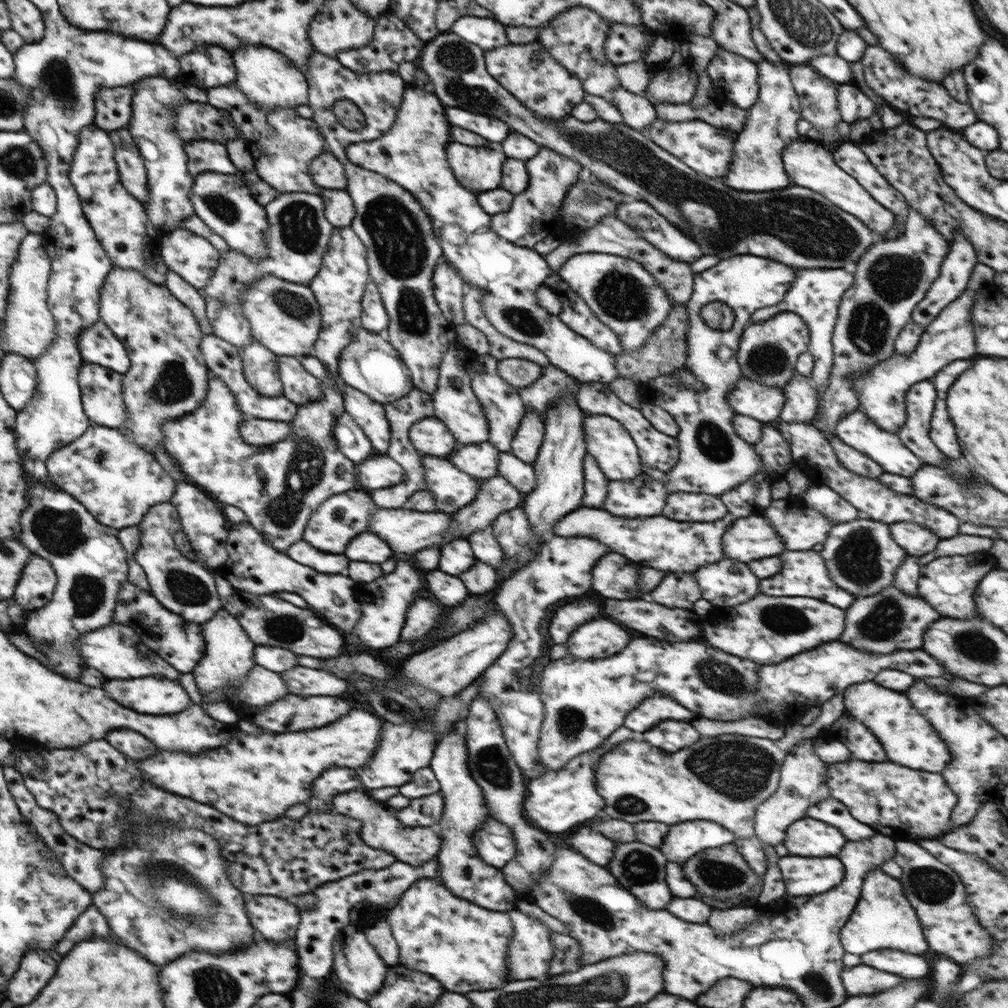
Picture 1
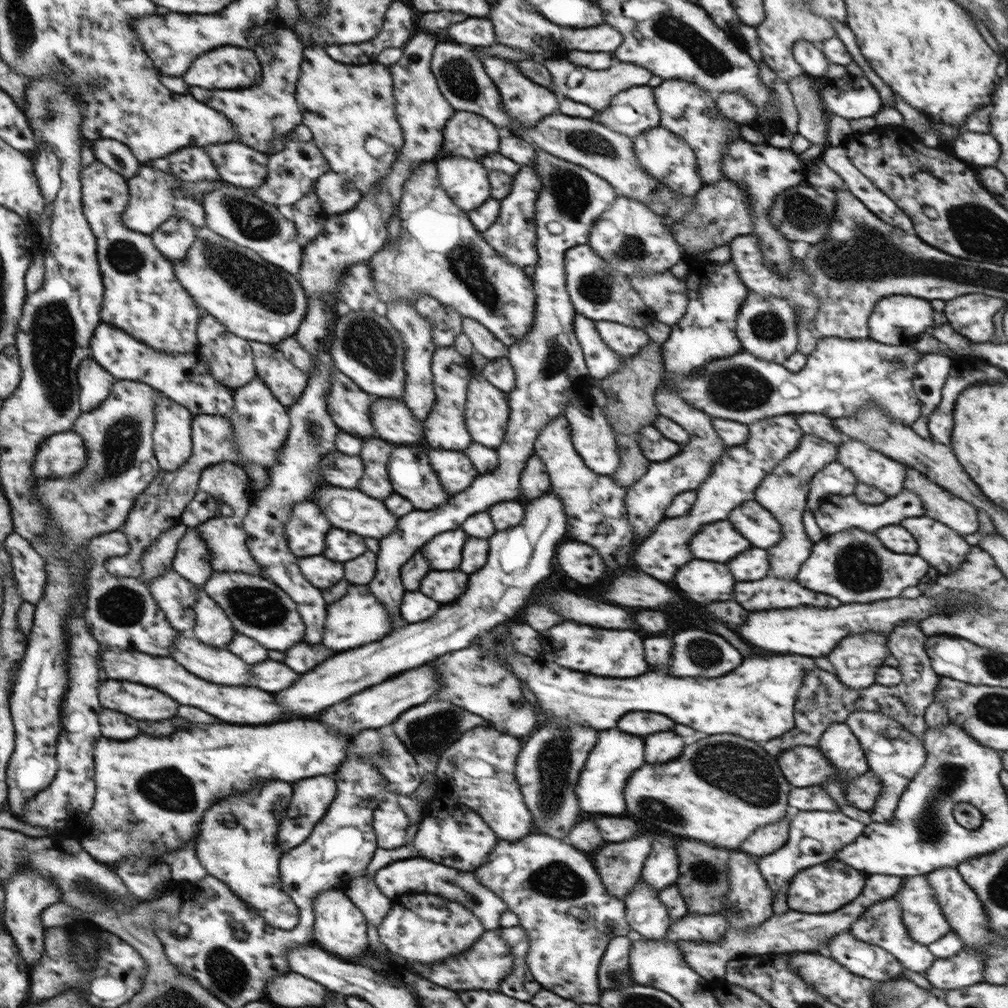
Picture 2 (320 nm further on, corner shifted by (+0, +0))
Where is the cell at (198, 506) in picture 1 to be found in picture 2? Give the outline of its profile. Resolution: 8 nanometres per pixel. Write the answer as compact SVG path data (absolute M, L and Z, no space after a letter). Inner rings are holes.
M189 527L187 534L181 538L172 569L190 583L201 587L213 574L212 551L206 547L196 527Z

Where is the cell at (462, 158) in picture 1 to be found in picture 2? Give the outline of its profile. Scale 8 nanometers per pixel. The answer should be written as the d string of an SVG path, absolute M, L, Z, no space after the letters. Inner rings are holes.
M448 156L435 165L440 186L462 211L470 213L491 197L488 169L480 161Z

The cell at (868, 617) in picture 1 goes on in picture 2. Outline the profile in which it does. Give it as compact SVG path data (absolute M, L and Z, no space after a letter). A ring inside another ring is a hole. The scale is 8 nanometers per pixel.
M884 634L848 636L825 657L835 666L838 681L848 689L875 686L876 669L891 655Z

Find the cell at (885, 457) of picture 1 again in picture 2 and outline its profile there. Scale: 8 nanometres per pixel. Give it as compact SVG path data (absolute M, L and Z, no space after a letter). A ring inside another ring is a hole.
M847 437L837 449L837 461L848 468L858 482L873 486L890 497L903 490L906 465Z

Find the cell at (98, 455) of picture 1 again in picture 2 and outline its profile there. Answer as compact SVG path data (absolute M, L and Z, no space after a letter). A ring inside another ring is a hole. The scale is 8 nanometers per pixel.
M72 430L66 434L52 434L40 450L36 449L35 460L32 470L36 470L36 476L40 478L67 477L81 471L87 461L87 447L84 446L83 438Z

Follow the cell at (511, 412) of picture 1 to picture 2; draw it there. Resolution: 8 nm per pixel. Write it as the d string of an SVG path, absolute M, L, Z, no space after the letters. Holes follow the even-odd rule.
M473 371L467 390L465 423L474 443L497 449L505 435L509 414L508 393Z

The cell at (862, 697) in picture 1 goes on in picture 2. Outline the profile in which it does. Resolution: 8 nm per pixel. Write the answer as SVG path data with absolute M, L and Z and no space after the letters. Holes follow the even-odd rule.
M856 710L848 715L845 723L858 738L864 751L869 770L872 770L882 785L874 806L868 811L874 822L885 823L893 820L899 797L906 790L908 783L918 774L926 760L923 741L908 732L899 722L890 720L888 715L869 710ZM892 730L898 730L898 736L890 736Z

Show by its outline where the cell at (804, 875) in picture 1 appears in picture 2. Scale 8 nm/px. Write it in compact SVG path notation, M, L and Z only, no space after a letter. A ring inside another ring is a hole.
M828 860L824 864L817 864L802 870L796 874L787 892L787 904L790 909L808 914L826 914L834 912L838 908L852 902L863 891L866 878L862 872L852 870L850 866L838 862L838 860ZM816 896L816 898L814 898Z

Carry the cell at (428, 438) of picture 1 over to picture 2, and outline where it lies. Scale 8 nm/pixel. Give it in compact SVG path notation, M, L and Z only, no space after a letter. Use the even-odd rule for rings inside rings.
M373 397L370 416L380 439L396 444L412 444L424 440L422 424L412 418L412 412L401 399Z

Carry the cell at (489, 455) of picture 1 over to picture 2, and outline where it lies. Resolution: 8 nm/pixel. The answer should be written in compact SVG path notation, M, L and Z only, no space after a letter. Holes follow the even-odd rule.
M436 449L430 450L428 456L434 472L449 495L466 490L479 474L463 451Z

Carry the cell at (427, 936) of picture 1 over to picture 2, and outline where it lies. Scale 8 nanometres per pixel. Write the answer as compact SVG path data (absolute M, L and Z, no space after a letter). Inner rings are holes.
M406 893L391 898L390 910L377 926L379 940L391 953L397 954L406 960L419 962L425 965L439 964L452 955L463 953L486 932L483 924L466 910L460 902L454 902L451 898L441 897L440 894Z

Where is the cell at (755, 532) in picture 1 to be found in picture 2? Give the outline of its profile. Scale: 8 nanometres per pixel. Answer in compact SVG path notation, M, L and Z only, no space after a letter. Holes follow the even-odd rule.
M728 520L704 526L690 540L690 550L694 558L712 562L728 562L730 558L748 550L750 546L751 542L740 532L736 532Z

